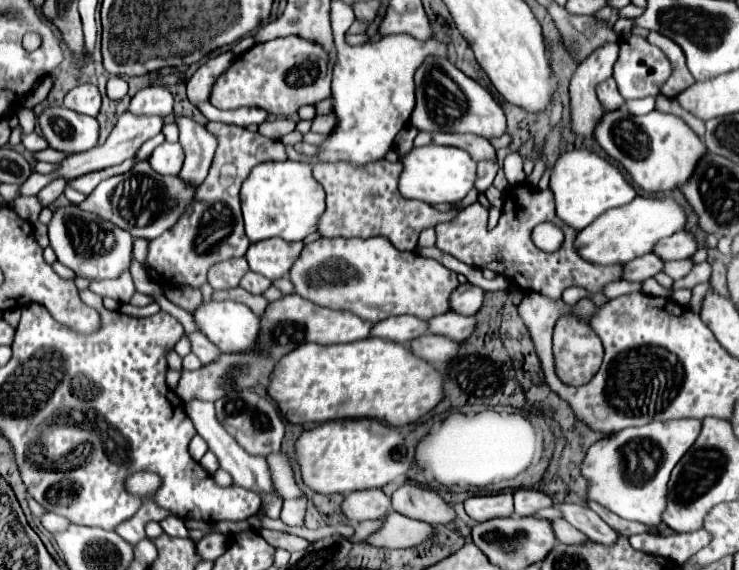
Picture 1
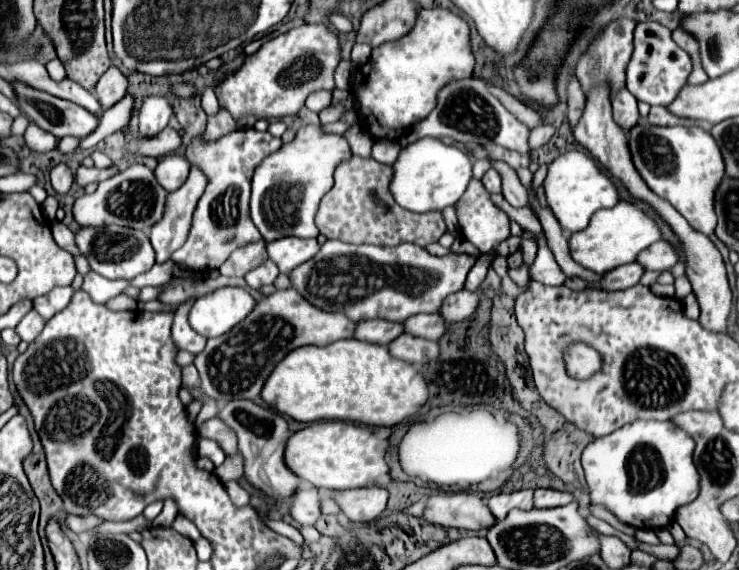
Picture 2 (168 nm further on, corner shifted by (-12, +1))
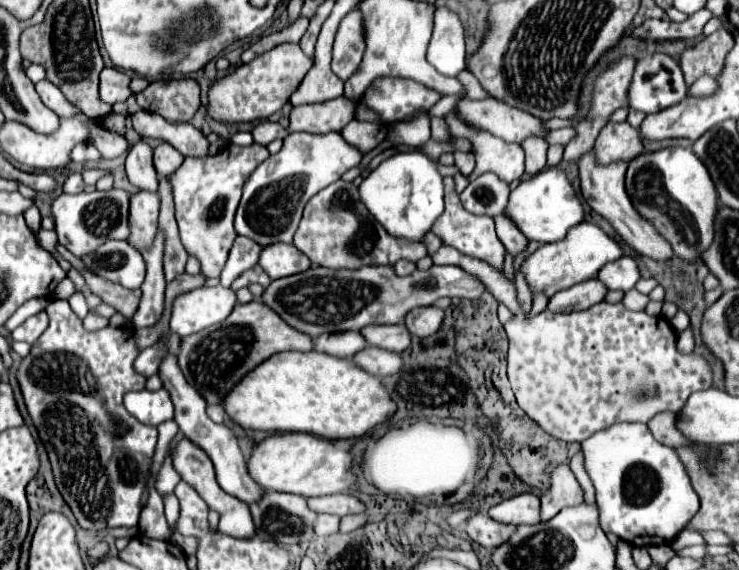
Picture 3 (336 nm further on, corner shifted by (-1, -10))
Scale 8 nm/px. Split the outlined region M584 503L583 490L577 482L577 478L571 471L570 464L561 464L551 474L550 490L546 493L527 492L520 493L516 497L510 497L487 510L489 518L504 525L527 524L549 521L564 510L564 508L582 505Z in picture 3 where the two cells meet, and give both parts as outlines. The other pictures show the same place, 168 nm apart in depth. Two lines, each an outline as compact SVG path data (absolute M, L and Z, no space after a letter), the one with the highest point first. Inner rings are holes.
M561 464L551 474L550 490L539 493L540 522L549 521L564 508L582 505L583 490L571 471L570 464Z
M537 492L520 493L487 510L489 518L504 525L540 522L540 496Z

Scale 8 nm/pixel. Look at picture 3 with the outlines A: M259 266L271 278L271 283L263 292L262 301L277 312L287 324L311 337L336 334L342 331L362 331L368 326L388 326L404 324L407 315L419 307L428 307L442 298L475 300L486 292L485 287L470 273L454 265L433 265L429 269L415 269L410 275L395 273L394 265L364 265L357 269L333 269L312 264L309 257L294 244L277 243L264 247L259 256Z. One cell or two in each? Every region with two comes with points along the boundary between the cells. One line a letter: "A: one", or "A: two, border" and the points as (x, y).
A: two, border (312, 265), (304, 271), (272, 280)

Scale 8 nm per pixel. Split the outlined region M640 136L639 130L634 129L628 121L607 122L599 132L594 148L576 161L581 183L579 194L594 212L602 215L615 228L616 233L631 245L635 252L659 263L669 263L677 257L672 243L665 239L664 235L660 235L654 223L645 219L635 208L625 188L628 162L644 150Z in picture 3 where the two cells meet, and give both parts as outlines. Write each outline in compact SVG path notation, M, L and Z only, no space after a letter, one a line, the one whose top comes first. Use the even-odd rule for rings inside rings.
M609 121L601 128L594 143L597 161L608 164L618 160L629 162L634 156L641 154L643 149L641 134L628 121Z
M591 148L589 152L579 157L576 164L579 166L581 183L579 194L581 198L591 206L594 212L602 215L615 228L616 233L634 248L635 252L645 255L653 261L659 261L659 263L669 263L677 257L670 240L665 239L664 235L660 235L654 223L641 215L633 205L629 194L627 194L625 181L628 162L618 160L608 164L598 163L596 151Z

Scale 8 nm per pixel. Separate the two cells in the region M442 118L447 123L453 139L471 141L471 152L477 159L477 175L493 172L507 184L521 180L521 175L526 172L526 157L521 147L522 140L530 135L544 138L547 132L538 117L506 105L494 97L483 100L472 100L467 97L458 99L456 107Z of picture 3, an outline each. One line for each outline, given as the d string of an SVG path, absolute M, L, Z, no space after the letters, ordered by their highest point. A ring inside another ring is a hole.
M494 97L483 100L458 99L456 110L466 123L486 130L504 141L521 144L522 140L536 135L546 136L546 130L538 117L526 111L506 105Z
M456 108L449 111L445 117L442 117L447 123L449 133L453 139L467 139L471 141L472 154L477 159L477 175L481 173L493 172L497 174L499 179L505 181L507 184L511 184L512 181L521 180L521 175L525 171L525 154L521 144L519 143L509 143L493 135L493 133L481 130L481 128L473 127L473 124L466 123L462 119Z

